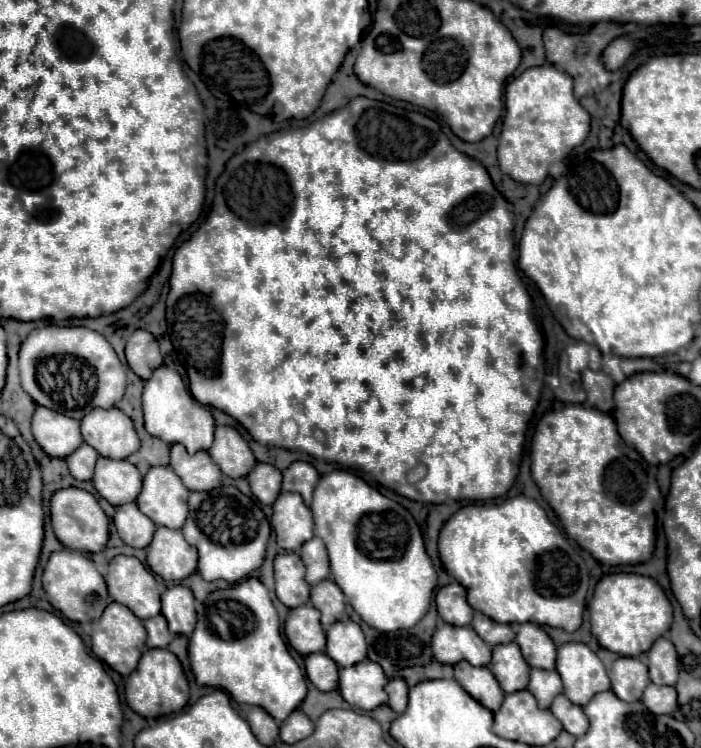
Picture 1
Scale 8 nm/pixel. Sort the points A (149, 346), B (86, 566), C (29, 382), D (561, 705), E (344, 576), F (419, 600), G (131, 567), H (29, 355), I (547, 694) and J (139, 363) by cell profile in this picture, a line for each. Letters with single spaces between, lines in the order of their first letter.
A J
B
C H
D
E F
G
I

